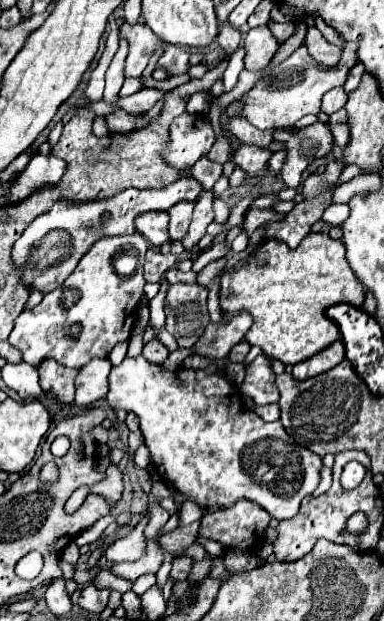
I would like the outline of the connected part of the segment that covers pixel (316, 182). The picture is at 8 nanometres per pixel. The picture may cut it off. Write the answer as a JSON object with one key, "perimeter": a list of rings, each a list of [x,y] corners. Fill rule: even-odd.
{"perimeter":[[[328,163],[324,173],[320,175],[310,175],[304,181],[304,195],[306,199],[302,203],[298,203],[284,221],[278,223],[268,223],[266,225],[266,239],[278,239],[284,241],[290,249],[296,249],[300,245],[300,241],[310,233],[312,223],[320,221],[324,209],[330,205],[332,199],[332,191],[326,191],[324,187],[332,185],[342,169],[346,165],[344,163]]]}

